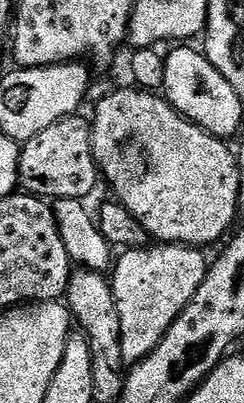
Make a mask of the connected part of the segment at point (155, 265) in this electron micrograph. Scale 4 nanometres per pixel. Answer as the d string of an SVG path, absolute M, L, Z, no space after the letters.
M179 243L133 247L121 255L124 256L121 259L119 256L111 268L110 282L116 297L118 321L122 321L122 357L125 364L131 365L140 363L162 341L170 325L174 325L176 318L184 312L186 305L194 297L194 293L198 293L198 285L202 285L210 263L209 260L204 260L203 250Z

